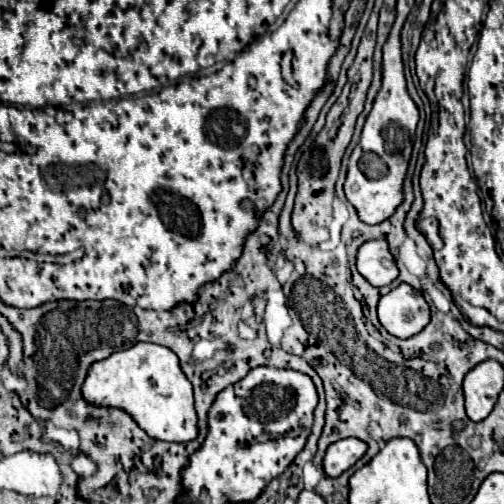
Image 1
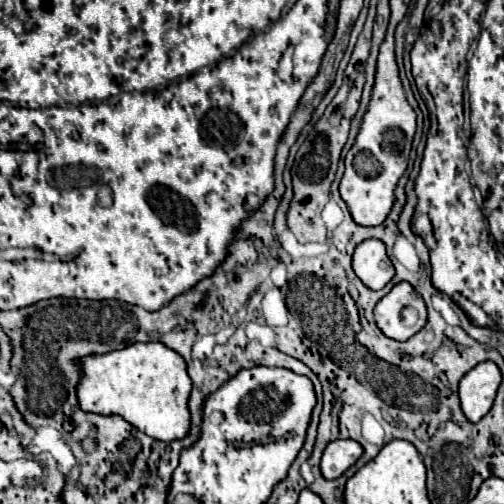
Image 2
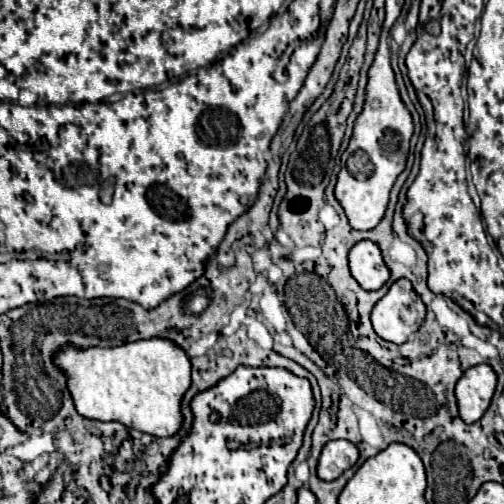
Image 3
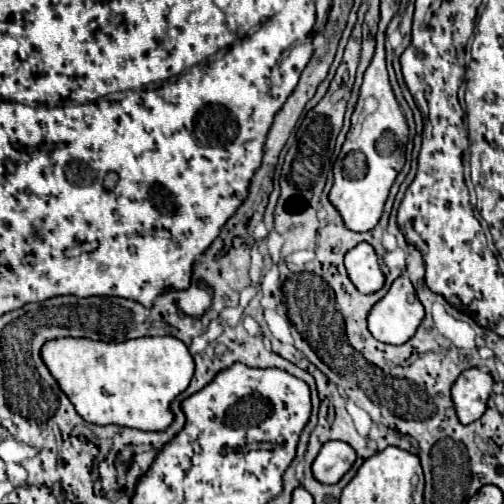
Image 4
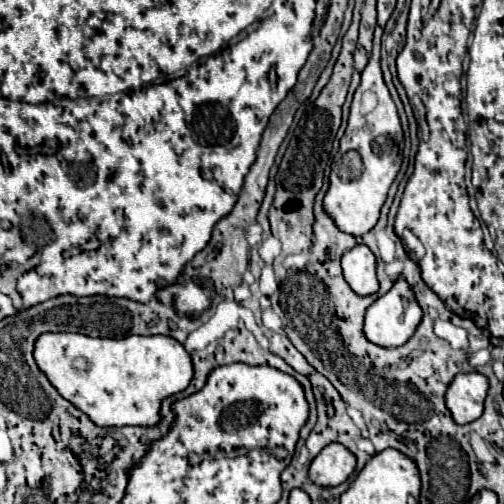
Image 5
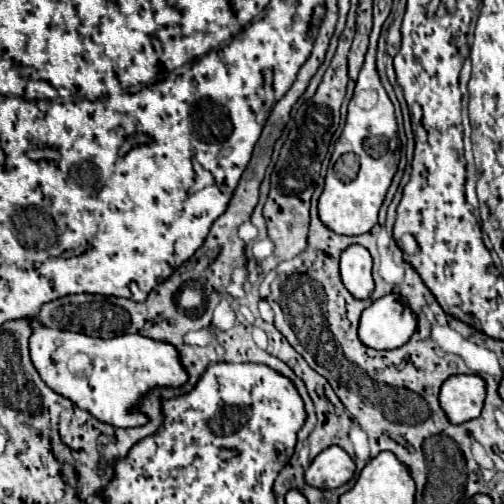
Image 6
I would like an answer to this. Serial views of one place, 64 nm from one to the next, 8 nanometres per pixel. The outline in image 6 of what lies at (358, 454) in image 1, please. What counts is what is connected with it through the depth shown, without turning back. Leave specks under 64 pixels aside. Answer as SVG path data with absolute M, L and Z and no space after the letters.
M326 448L312 460L304 472L304 480L320 490L334 490L354 476L354 460L342 448Z

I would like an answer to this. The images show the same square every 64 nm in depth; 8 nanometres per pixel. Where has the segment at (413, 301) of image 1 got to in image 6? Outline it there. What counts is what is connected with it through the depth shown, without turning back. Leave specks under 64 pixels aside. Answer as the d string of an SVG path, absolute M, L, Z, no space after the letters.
M388 294L372 302L360 316L358 338L374 350L394 350L410 340L416 330L416 316L404 300Z

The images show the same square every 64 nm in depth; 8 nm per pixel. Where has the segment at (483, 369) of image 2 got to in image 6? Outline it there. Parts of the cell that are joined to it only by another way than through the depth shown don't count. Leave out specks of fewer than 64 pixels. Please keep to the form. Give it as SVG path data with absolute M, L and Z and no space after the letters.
M476 374L450 376L440 388L440 408L452 424L474 420L482 412L486 382Z

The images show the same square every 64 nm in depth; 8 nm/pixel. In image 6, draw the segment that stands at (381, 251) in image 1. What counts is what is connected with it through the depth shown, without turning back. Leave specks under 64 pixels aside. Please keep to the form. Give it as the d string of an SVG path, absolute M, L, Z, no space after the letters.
M348 246L340 256L340 276L354 298L366 300L374 290L370 252L364 246Z

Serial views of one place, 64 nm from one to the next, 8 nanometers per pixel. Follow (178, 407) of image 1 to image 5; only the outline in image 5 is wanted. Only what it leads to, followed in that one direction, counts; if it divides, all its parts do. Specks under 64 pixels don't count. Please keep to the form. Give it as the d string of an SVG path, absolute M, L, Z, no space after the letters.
M60 332L44 333L34 342L34 360L38 368L46 374L50 384L80 408L98 426L154 426L160 422L160 402L162 398L182 392L192 380L190 354L182 344L169 336L130 335L122 339L90 338L84 334Z

